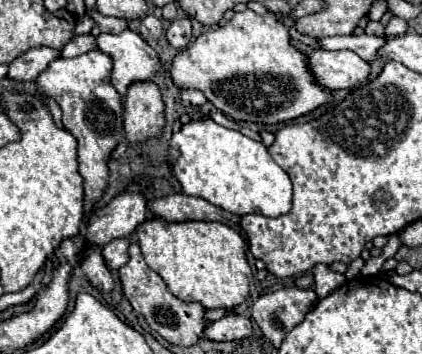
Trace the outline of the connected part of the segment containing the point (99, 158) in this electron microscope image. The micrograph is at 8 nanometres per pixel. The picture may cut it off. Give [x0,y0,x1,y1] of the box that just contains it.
[35,49,123,217]

